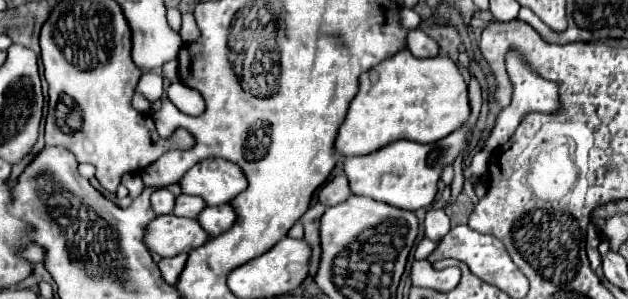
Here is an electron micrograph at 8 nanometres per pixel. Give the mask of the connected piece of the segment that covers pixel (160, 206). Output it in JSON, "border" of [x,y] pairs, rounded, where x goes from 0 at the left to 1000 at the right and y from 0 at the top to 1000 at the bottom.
{"border":[[[260,625],[260,632],[250,632],[250,639],[240,645],[240,699],[244,699],[250,719],[272,712],[275,672],[279,672],[279,652],[275,652],[272,639],[266,639],[263,625]]]}

